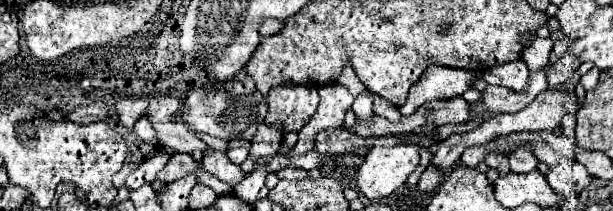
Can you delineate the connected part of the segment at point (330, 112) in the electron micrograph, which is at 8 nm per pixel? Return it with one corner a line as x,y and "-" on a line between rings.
328,84
318,88
320,92
320,104
316,114
310,118
310,122
300,130
298,144
290,150
294,156
300,156
308,150
312,150
316,142
316,134
326,128
338,128
344,122
344,114
352,106
354,97
346,86
342,84

